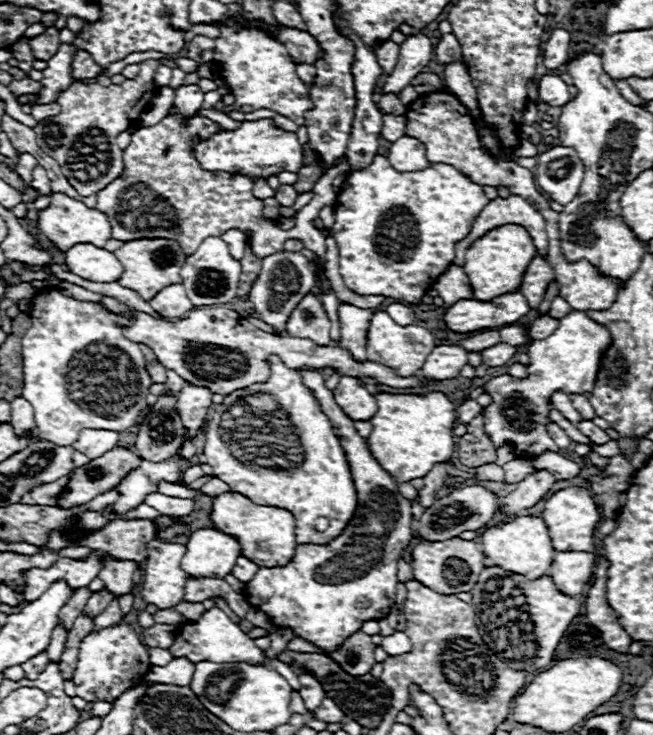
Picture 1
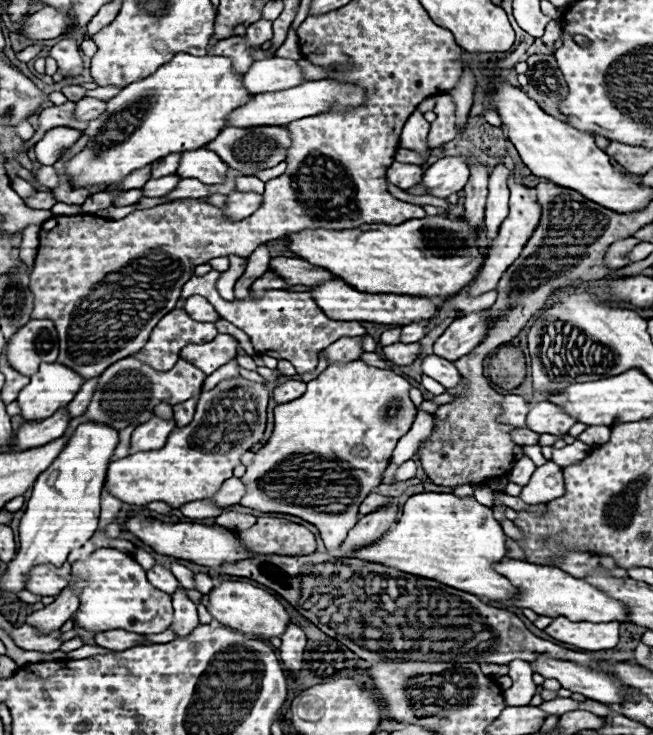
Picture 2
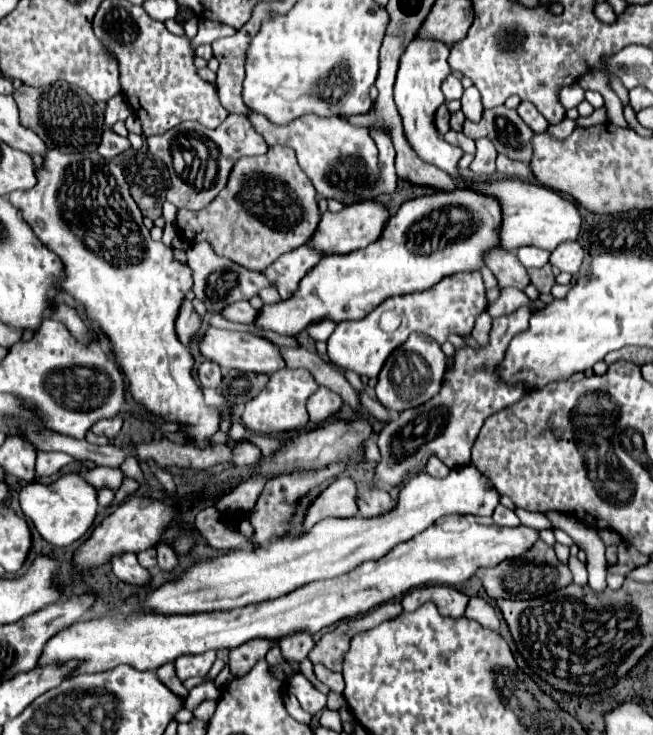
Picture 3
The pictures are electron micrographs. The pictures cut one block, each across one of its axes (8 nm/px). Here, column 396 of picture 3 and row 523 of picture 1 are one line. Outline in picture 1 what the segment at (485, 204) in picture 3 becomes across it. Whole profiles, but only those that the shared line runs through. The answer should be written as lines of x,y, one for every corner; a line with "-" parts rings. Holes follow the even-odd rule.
224,492
212,500
210,520
214,528
234,536
240,542
242,556
246,556
248,560
252,560
258,566
266,566
266,568
284,566
294,556
296,522
294,522
294,516
282,508
258,506
238,492

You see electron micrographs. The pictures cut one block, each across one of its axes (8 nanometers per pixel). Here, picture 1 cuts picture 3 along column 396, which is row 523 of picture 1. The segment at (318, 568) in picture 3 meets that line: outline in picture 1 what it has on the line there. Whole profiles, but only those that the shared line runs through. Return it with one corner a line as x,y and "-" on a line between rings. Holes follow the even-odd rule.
520,516
510,522
486,528
480,544
486,558
490,558
494,566
500,566
514,574
524,574
530,580
542,578
542,574
548,572
550,562
554,560
554,548
548,536
548,528
542,518
534,518
534,516

